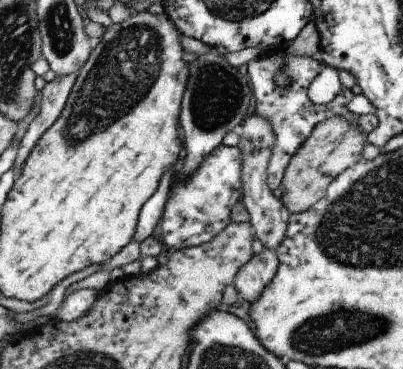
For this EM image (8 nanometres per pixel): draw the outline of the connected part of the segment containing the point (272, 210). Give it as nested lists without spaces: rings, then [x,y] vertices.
[[[252,113],[246,117],[246,121],[237,130],[240,134],[240,149],[244,151],[244,203],[248,207],[252,216],[254,229],[257,237],[264,243],[265,247],[278,250],[282,243],[286,241],[286,235],[292,219],[288,206],[276,195],[269,182],[269,169],[274,149],[276,149],[276,127],[272,125],[270,119],[266,119],[262,113]]]

